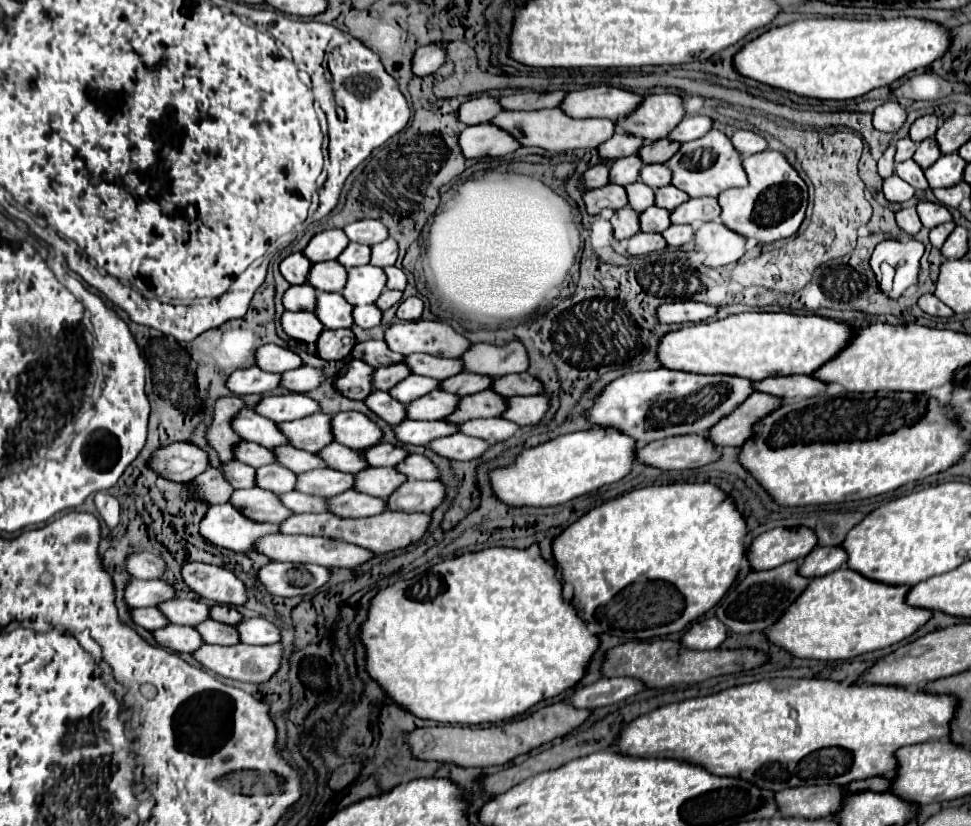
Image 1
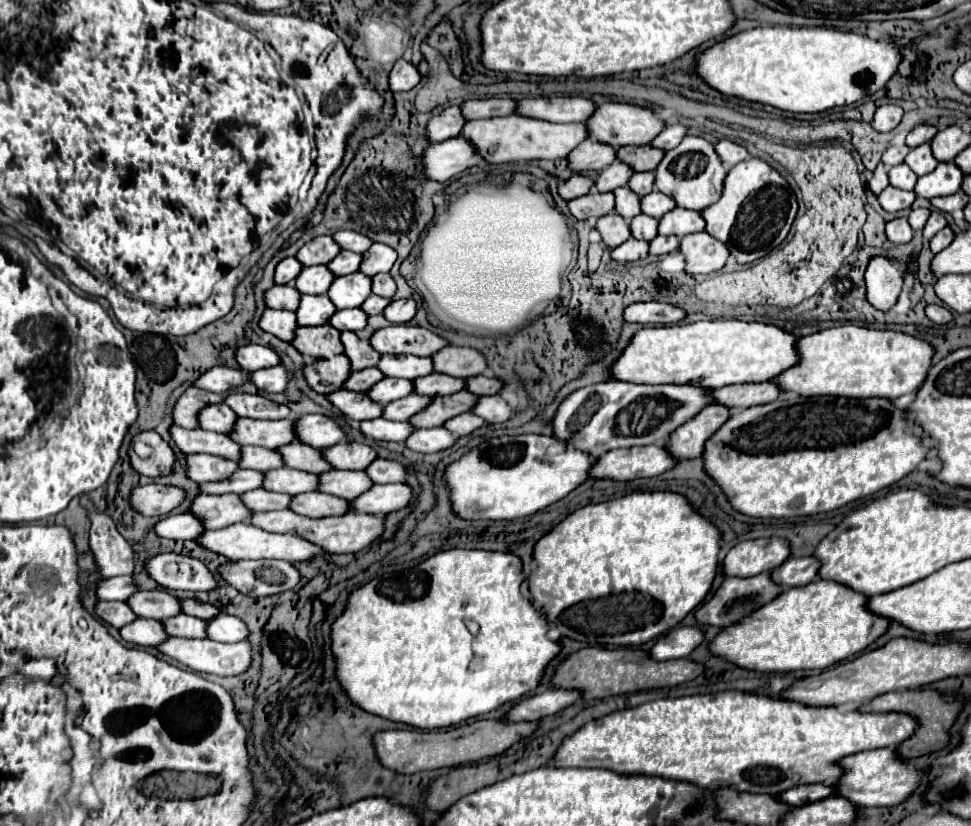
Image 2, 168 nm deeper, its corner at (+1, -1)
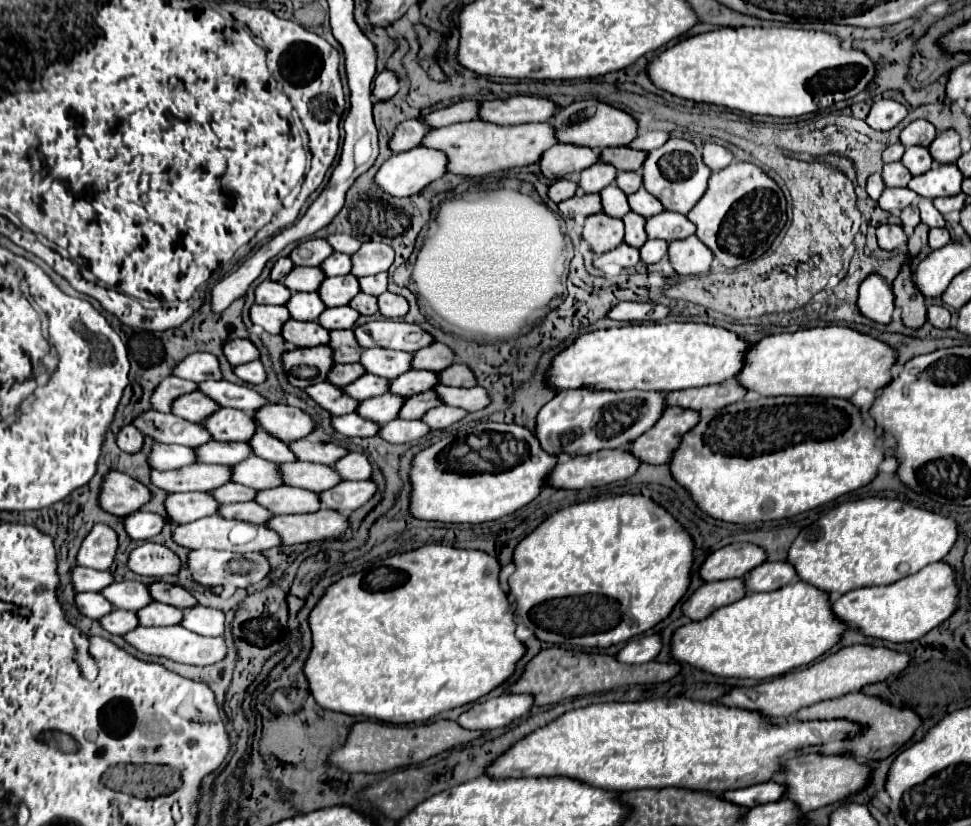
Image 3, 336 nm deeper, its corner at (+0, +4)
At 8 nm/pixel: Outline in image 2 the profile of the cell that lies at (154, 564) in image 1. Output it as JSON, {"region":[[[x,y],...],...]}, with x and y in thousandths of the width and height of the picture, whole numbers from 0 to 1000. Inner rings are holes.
{"region":[[[91,602],[84,604],[84,611],[95,619],[95,640],[93,640],[93,667],[97,672],[99,691],[105,699],[136,696],[138,689],[138,667],[132,655],[122,645],[117,631],[109,621],[101,621]]]}

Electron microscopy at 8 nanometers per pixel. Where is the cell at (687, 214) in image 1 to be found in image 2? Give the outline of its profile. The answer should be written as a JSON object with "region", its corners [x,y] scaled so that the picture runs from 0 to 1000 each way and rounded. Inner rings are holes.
{"region":[[[696,251],[688,255],[678,270],[678,285],[704,287],[709,282],[719,282],[719,280],[725,280],[725,265],[719,255],[711,255],[711,253]]]}

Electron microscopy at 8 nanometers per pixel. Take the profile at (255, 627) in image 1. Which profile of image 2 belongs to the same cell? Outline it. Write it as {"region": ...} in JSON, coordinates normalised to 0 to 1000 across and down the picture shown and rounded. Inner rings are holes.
{"region":[[[227,742],[227,747],[212,752],[212,771],[227,778],[245,778],[255,771],[255,762],[245,747]]]}

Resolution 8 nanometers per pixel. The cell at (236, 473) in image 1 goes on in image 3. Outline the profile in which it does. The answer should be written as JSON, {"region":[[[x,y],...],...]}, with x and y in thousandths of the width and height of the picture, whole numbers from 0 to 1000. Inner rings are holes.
{"region":[[[160,538],[153,552],[153,562],[160,569],[184,569],[188,564],[203,562],[201,542],[195,540],[174,540],[174,538]]]}

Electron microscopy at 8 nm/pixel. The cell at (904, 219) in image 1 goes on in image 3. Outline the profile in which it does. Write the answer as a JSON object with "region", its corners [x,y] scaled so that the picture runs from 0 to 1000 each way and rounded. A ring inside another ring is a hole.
{"region":[[[909,271],[903,276],[903,293],[909,303],[924,303],[934,295],[934,283],[926,271]]]}

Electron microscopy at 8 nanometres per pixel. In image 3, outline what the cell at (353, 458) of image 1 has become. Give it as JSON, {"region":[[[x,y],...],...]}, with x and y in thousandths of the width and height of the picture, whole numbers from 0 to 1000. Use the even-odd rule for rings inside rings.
{"region":[[[267,518],[267,523],[261,528],[261,533],[256,533],[256,538],[263,542],[263,552],[273,554],[277,559],[283,562],[294,562],[294,559],[304,559],[308,557],[302,545],[298,542],[296,535],[279,528],[277,523],[273,523],[271,518]]]}

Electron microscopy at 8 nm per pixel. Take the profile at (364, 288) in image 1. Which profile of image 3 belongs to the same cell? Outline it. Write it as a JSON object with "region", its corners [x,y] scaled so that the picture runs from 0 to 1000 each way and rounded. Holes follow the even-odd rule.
{"region":[[[355,332],[355,334],[345,334],[345,337],[335,337],[331,349],[329,349],[329,356],[331,356],[331,363],[337,368],[337,370],[355,370],[359,368],[368,356],[372,354],[370,349],[370,339],[361,332]]]}

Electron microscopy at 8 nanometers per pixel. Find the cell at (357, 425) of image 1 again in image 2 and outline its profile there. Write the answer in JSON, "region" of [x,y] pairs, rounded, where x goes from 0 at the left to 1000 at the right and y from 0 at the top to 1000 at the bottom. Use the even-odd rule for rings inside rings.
{"region":[[[311,502],[307,510],[307,534],[315,539],[325,539],[325,544],[336,544],[350,536],[356,527],[336,502]]]}

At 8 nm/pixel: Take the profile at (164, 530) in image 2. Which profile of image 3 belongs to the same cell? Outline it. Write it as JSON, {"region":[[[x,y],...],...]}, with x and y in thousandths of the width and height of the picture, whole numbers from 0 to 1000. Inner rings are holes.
{"region":[[[137,620],[133,625],[129,625],[129,642],[137,654],[153,654],[158,649],[162,649],[170,634],[176,634],[174,627],[166,627],[164,622],[156,622],[156,620]]]}

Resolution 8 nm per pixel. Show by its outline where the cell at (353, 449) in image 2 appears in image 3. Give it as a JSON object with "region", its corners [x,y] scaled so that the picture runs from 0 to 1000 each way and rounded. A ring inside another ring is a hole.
{"region":[[[316,530],[300,535],[300,542],[304,542],[304,552],[308,552],[308,557],[316,557],[316,559],[326,559],[326,562],[345,562],[347,557],[351,557],[353,552],[359,550],[357,542],[349,540],[349,538],[339,538],[339,535],[320,535]]]}

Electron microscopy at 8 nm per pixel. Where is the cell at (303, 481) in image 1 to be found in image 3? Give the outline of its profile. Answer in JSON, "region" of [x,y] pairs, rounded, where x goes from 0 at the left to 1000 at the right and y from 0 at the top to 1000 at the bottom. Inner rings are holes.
{"region":[[[258,552],[258,557],[250,557],[250,562],[242,562],[238,567],[242,571],[240,584],[263,593],[277,593],[291,586],[291,574],[287,567],[267,552]]]}

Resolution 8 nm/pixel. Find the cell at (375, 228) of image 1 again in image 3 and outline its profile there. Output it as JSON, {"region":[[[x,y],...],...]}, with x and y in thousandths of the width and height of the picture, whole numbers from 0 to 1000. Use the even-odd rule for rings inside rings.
{"region":[[[341,283],[337,291],[345,305],[353,305],[359,310],[372,300],[372,293],[366,286],[357,286],[357,283]]]}

